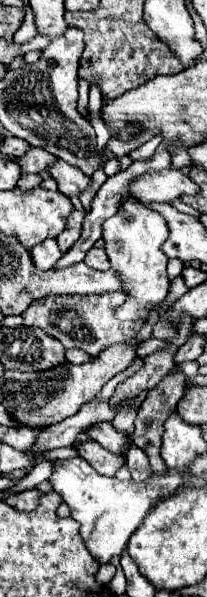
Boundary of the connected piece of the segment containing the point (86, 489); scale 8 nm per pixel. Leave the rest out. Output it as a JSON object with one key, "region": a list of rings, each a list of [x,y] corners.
{"region":[[[68,458],[56,460],[54,474],[50,482],[56,492],[62,494],[64,502],[72,510],[72,518],[80,522],[80,536],[98,564],[108,564],[114,556],[120,556],[126,550],[128,538],[142,524],[148,510],[158,502],[160,496],[174,494],[182,478],[178,472],[166,472],[164,476],[152,476],[150,484],[134,484],[132,480],[122,482],[118,478],[108,478],[98,474],[84,458]]]}

